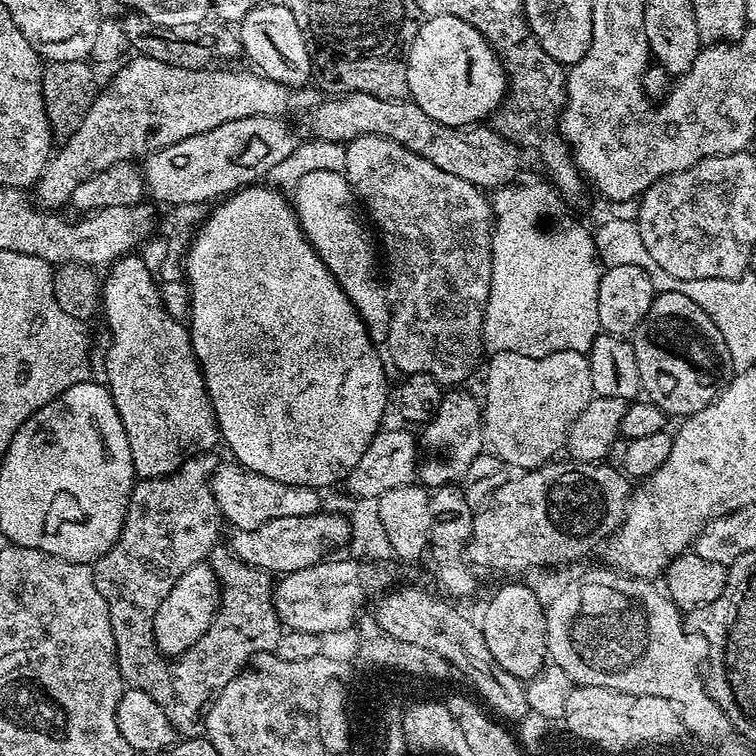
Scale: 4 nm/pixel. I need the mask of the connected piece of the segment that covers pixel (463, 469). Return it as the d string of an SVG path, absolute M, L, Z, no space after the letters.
M454 388L447 391L438 414L423 427L422 444L431 454L425 464L423 461L419 465L418 476L429 489L463 481L474 458L481 455L481 446L484 446L483 409L479 399L464 390Z

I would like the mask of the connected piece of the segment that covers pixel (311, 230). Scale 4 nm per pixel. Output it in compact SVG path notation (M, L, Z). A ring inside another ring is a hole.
M314 170L298 181L294 193L296 193L294 202L297 216L300 217L300 224L308 235L308 240L316 247L316 252L331 270L332 276L339 282L342 290L363 317L373 341L387 341L392 304L388 300L388 289L382 279L381 261L380 264L376 261L378 244L377 241L376 244L372 241L373 229L369 227L362 215L362 208L352 183L343 172Z

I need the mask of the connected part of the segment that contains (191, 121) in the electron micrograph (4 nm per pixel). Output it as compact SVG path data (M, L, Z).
M133 55L133 60L125 68L116 72L116 77L108 84L108 89L97 91L94 106L90 106L90 114L78 126L72 136L59 145L58 151L49 159L48 167L34 188L34 196L45 209L60 210L63 204L71 201L74 190L82 186L88 178L94 178L102 170L110 170L115 164L127 164L139 158L147 157L159 148L174 146L174 142L182 142L194 134L202 134L206 130L214 130L214 126L222 126L222 122L234 122L234 118L250 118L251 116L284 116L287 108L304 108L311 110L322 100L321 94L312 86L289 88L279 84L259 71L243 72L240 66L209 66L198 70L188 70L182 66L170 66L166 62L158 62L149 56Z

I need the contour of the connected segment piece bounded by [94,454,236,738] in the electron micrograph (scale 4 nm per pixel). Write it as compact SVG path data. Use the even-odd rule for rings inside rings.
M196 454L185 459L180 469L169 473L168 476L158 476L153 480L137 479L132 486L132 497L128 503L128 513L120 537L117 538L115 546L94 564L96 585L102 598L106 598L110 610L110 620L116 638L116 657L125 685L150 694L150 698L154 698L164 707L177 733L188 738L199 737L202 732L202 712L188 705L188 687L192 684L192 671L207 658L211 644L220 648L224 640L234 639L236 628L232 624L213 623L208 634L197 640L193 648L188 649L179 658L169 659L156 645L156 615L170 590L174 590L178 578L182 578L186 570L209 559L212 547L220 540L220 531L226 528L226 519L220 512L219 502L212 489L212 474L218 467L218 460L214 457L212 454Z

